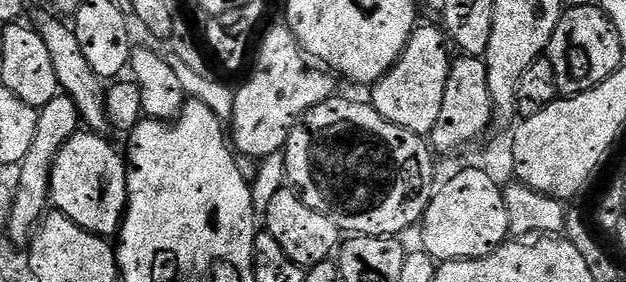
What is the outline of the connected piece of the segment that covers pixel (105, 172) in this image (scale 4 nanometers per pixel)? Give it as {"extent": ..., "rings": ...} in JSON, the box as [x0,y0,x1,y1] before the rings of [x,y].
{"extent":[50,130,127,238],"rings":[[[79,130],[75,136],[68,138],[56,154],[56,162],[52,166],[50,175],[50,199],[53,207],[59,212],[63,212],[76,226],[80,226],[91,236],[101,236],[103,238],[117,237],[121,226],[122,218],[126,215],[126,169],[127,161],[106,141],[105,135],[91,132],[89,130]]]}

